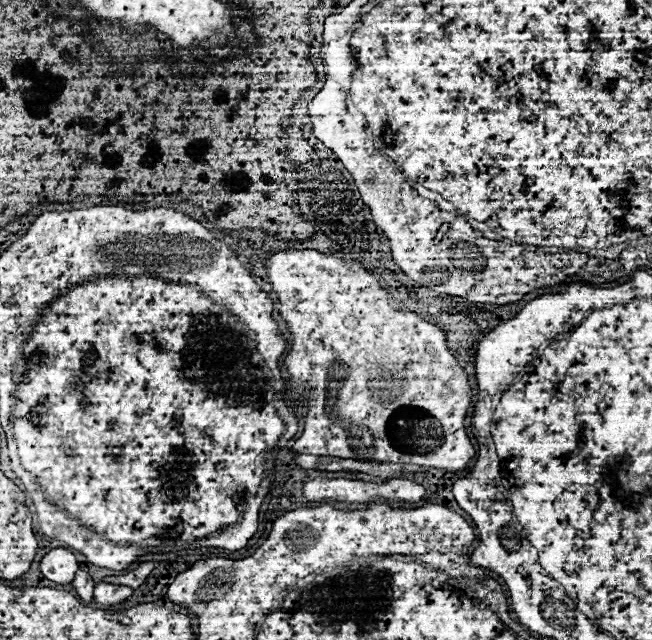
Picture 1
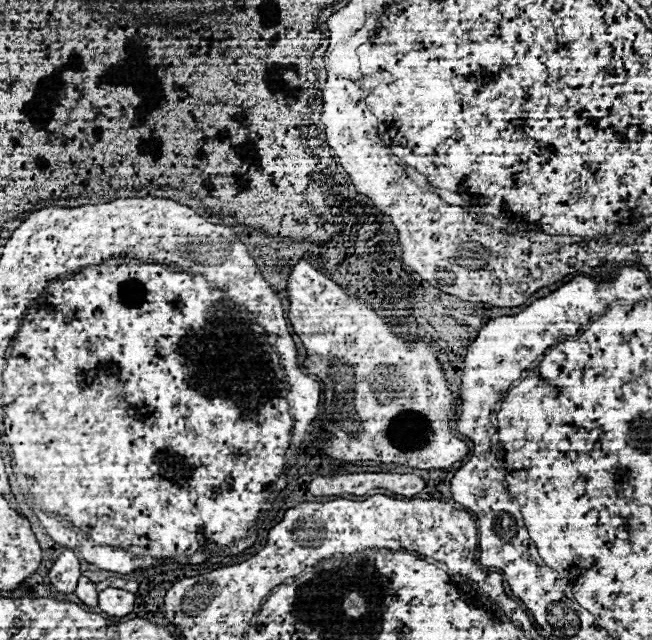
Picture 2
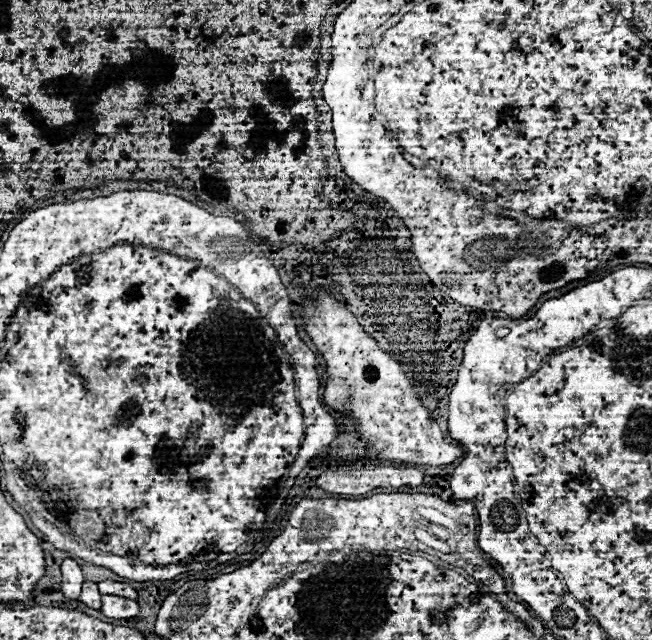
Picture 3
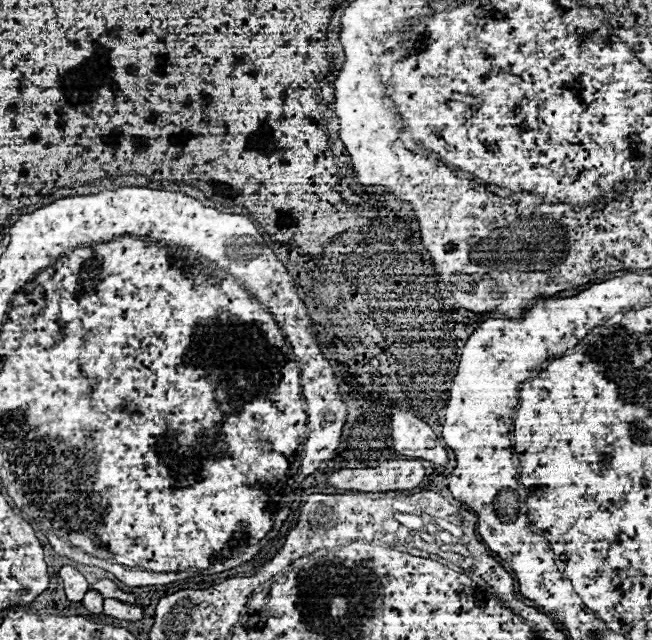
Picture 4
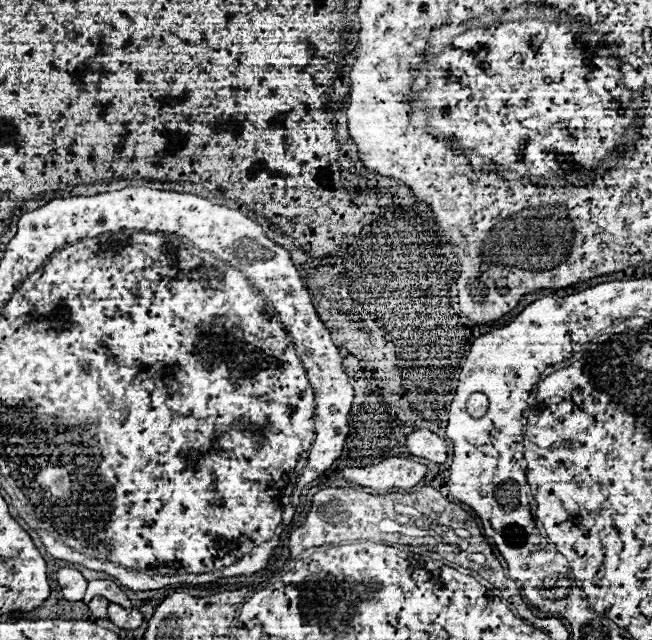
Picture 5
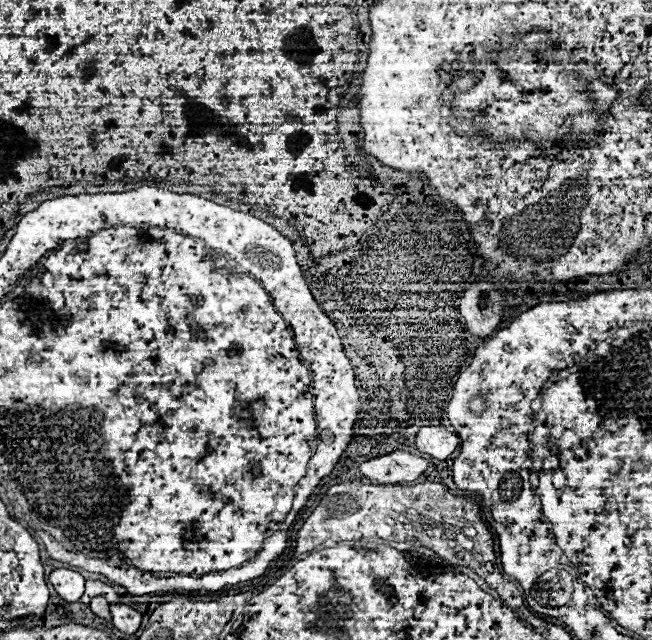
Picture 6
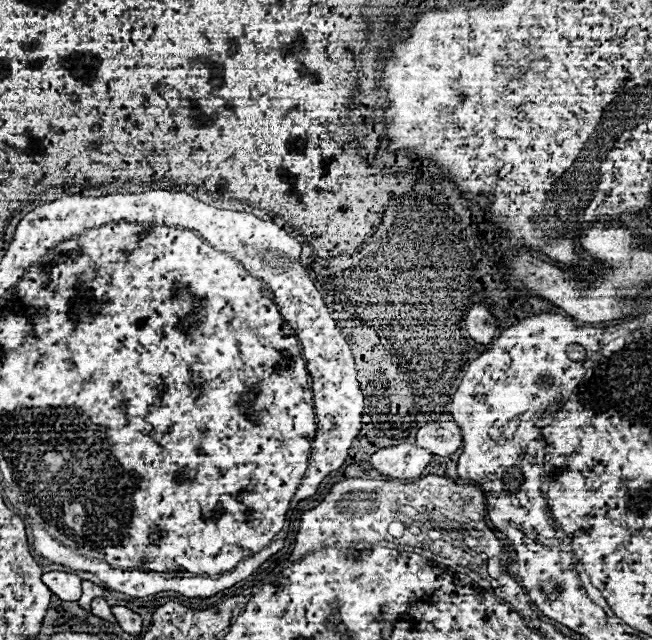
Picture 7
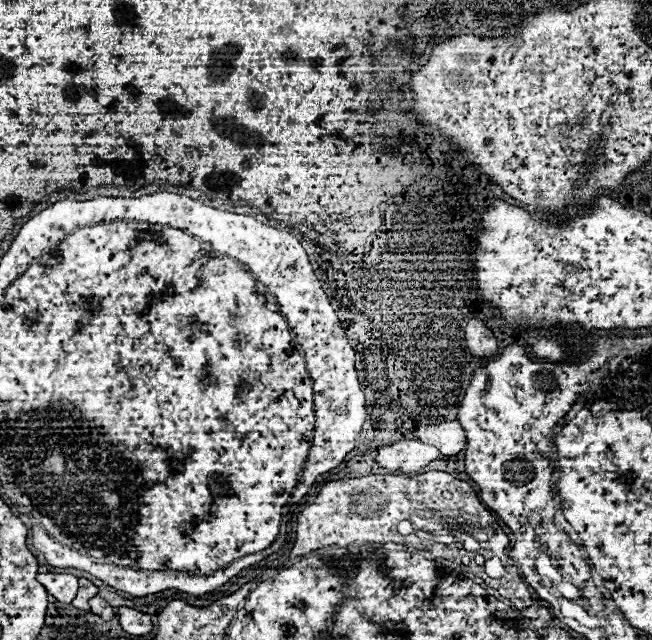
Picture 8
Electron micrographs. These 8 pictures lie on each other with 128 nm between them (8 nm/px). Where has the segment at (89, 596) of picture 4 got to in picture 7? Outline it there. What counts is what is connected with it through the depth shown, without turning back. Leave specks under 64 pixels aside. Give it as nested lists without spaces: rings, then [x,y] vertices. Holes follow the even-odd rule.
[[[94,598],[92,600],[92,614],[98,616],[98,618],[104,618],[108,622],[116,622],[114,616],[112,616],[112,612],[110,612],[110,606],[106,604],[104,598]]]

